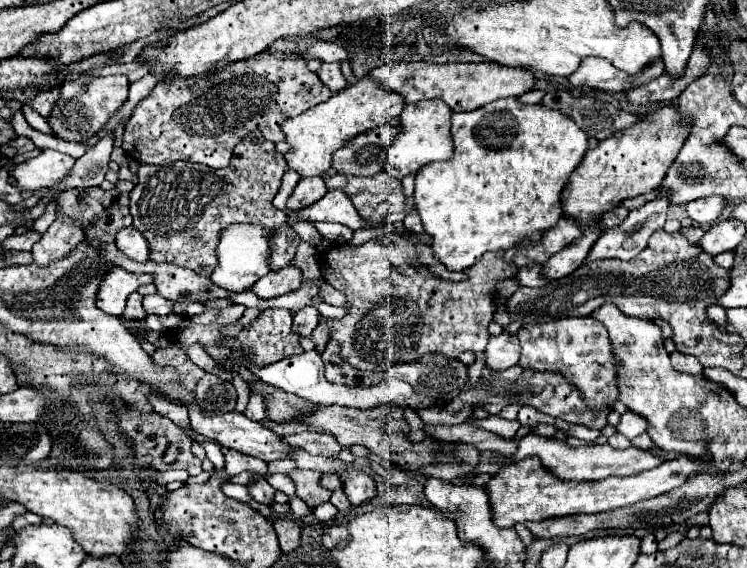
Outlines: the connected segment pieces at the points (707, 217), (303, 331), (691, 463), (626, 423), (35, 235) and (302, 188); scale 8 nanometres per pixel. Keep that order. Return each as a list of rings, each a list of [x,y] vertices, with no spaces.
[[[708,196],[702,200],[694,200],[690,204],[686,204],[686,212],[694,222],[700,224],[712,224],[722,216],[722,210],[726,206],[726,198],[718,198],[718,196]]]
[[[306,304],[304,308],[300,308],[294,314],[294,326],[292,326],[292,330],[298,336],[310,336],[314,332],[318,320],[320,320],[320,312],[316,310],[316,306],[314,304]]]
[[[680,454],[672,460],[662,462],[660,466],[652,470],[638,472],[636,476],[630,478],[604,478],[596,482],[566,482],[550,474],[538,462],[538,458],[524,458],[518,460],[506,468],[502,468],[488,484],[488,496],[494,512],[494,522],[500,528],[514,526],[516,522],[528,522],[528,520],[544,520],[544,518],[554,518],[554,516],[570,516],[570,514],[596,514],[596,512],[606,512],[614,508],[622,508],[628,504],[636,504],[640,500],[650,500],[658,494],[670,492],[672,488],[682,486],[688,482],[690,476],[706,472],[710,466],[714,466],[714,460],[710,454],[702,456],[688,456]]]
[[[628,410],[626,414],[622,414],[620,424],[616,426],[616,430],[632,440],[632,438],[636,438],[636,436],[646,432],[646,418],[642,418],[640,414],[634,414],[634,412]]]
[[[28,230],[24,234],[18,234],[18,236],[10,236],[4,240],[4,248],[10,248],[10,250],[32,250],[32,246],[38,242],[40,238],[40,232],[36,230]]]
[[[322,176],[300,178],[300,182],[296,184],[292,196],[286,202],[286,208],[288,210],[302,210],[302,208],[318,202],[326,192],[328,192],[328,188],[326,188]]]

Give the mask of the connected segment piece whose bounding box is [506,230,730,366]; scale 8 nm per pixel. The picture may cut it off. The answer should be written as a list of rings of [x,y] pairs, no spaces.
[[[658,230],[650,240],[648,246],[632,260],[624,262],[624,260],[612,260],[612,258],[604,258],[604,260],[586,260],[578,270],[574,270],[570,276],[560,278],[556,282],[550,282],[546,286],[542,286],[540,290],[536,288],[518,288],[510,298],[508,298],[508,312],[512,314],[512,320],[520,320],[524,324],[534,324],[534,322],[552,322],[558,318],[566,318],[566,316],[588,316],[590,312],[594,312],[598,306],[602,306],[602,302],[612,302],[616,304],[624,314],[628,316],[636,316],[642,320],[654,320],[654,318],[662,318],[672,326],[672,340],[676,344],[676,348],[682,354],[690,354],[696,356],[704,366],[708,366],[708,344],[710,338],[714,334],[714,330],[718,328],[704,312],[702,306],[712,306],[718,302],[718,298],[722,294],[726,294],[726,290],[730,288],[730,274],[728,268],[722,268],[714,262],[714,256],[706,254],[700,246],[696,244],[688,244],[686,236],[682,232],[674,232],[674,234],[666,234],[664,230]]]

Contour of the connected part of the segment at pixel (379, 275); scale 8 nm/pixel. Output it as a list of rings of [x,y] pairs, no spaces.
[[[390,234],[390,240],[394,242],[394,246],[382,244],[380,238],[370,240],[362,246],[336,246],[328,250],[320,260],[322,278],[334,288],[342,290],[348,300],[348,314],[342,320],[330,320],[330,336],[342,344],[340,356],[358,370],[384,372],[396,362],[410,362],[426,352],[440,352],[448,358],[456,358],[460,352],[466,350],[486,350],[486,342],[490,338],[488,324],[492,322],[496,310],[496,284],[500,280],[514,278],[518,272],[514,270],[514,266],[510,266],[510,262],[504,260],[504,250],[500,250],[498,254],[486,254],[482,262],[474,264],[472,270],[468,270],[466,286],[460,286],[456,282],[434,276],[428,266],[418,262],[414,240],[430,246],[430,238],[426,238],[426,234]]]

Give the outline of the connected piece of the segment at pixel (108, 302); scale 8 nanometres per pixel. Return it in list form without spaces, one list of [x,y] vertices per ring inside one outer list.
[[[112,266],[112,270],[102,280],[96,304],[100,310],[108,314],[122,316],[128,294],[136,292],[142,284],[150,284],[150,282],[152,282],[150,274],[132,274],[122,270],[120,266]]]

